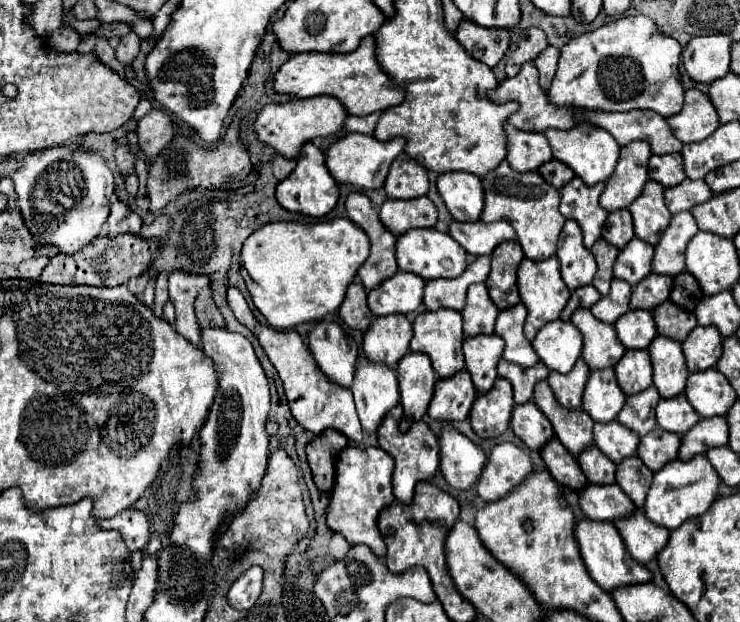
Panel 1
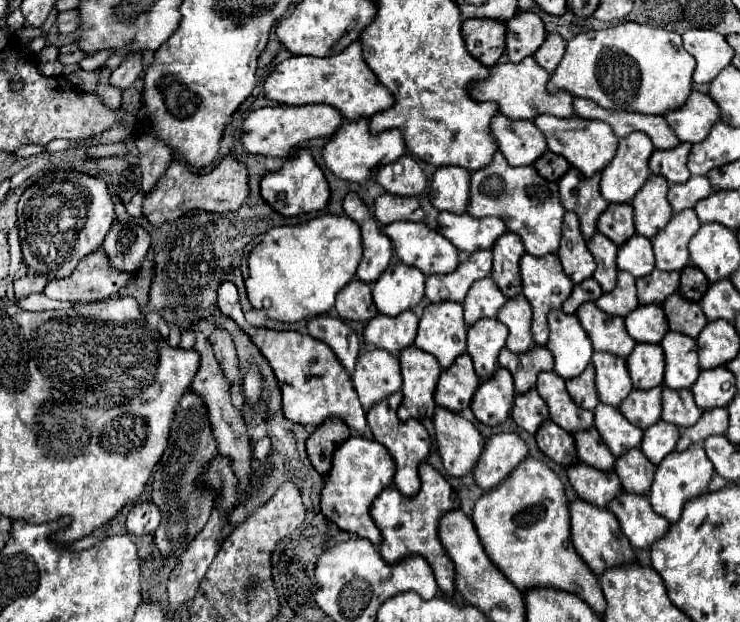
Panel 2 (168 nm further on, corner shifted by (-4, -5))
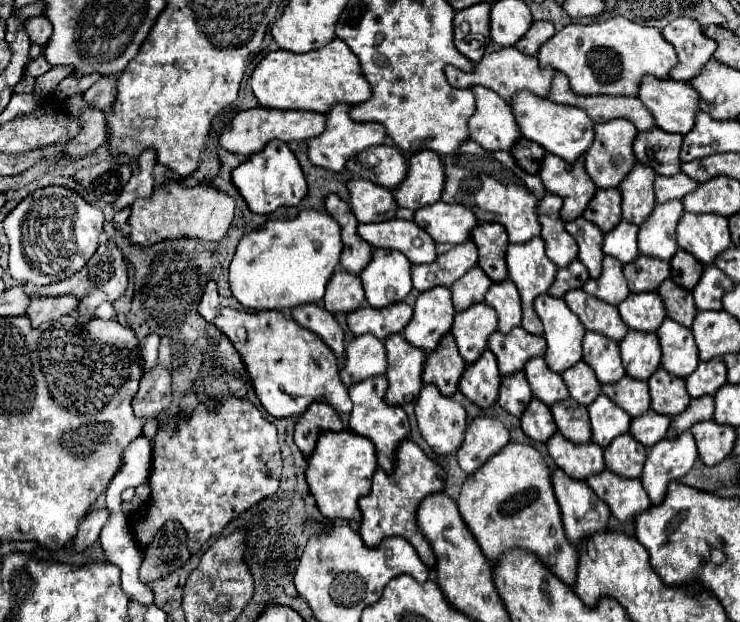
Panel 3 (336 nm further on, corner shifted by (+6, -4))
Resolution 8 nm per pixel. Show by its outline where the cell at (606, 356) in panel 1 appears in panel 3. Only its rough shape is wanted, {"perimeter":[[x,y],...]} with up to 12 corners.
{"perimeter":[[572,289],[564,301],[586,331],[616,343],[628,327],[616,307]]}

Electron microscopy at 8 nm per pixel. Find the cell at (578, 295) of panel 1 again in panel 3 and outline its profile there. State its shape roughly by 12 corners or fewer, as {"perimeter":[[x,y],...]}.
{"perimeter":[[576,259],[568,269],[558,269],[548,289],[550,297],[564,297],[582,289],[588,271]]}

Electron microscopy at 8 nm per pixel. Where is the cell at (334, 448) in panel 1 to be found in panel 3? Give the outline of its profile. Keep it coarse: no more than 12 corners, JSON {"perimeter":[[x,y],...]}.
{"perimeter":[[312,403],[296,421],[294,443],[312,455],[324,431],[342,431],[330,405]]}

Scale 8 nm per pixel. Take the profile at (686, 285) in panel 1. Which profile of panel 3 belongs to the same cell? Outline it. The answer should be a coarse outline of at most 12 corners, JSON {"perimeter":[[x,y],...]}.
{"perimeter":[[686,251],[670,261],[672,281],[692,291],[700,281],[702,265]]}

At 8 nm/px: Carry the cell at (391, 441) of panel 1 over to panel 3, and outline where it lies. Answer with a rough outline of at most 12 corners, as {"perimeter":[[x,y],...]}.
{"perimeter":[[386,377],[352,385],[350,427],[374,443],[378,465],[394,471],[408,439],[402,407],[386,405]]}

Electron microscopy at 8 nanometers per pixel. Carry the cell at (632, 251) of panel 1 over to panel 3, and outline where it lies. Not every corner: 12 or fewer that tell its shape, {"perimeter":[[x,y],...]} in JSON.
{"perimeter":[[626,221],[604,235],[602,251],[622,265],[640,255],[638,227]]}

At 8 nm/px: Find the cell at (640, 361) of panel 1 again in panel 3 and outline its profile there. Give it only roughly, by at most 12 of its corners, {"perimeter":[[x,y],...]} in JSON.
{"perimeter":[[654,333],[620,341],[626,375],[648,381],[660,369]]}

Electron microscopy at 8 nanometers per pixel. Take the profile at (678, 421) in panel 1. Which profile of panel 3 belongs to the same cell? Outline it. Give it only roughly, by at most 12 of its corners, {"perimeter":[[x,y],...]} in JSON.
{"perimeter":[[658,369],[650,379],[652,409],[676,417],[690,405],[684,379]]}

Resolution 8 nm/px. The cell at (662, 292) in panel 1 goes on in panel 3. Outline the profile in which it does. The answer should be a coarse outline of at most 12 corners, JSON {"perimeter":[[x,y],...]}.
{"perimeter":[[640,255],[624,267],[632,293],[650,293],[670,277],[670,263]]}

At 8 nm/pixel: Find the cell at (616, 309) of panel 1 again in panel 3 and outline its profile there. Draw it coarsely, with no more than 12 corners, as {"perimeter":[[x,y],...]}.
{"perimeter":[[604,257],[584,291],[610,305],[630,295],[620,261]]}

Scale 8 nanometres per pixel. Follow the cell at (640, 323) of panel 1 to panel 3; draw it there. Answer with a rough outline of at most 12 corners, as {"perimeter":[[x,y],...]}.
{"perimeter":[[630,293],[618,305],[632,331],[654,333],[666,319],[658,293]]}

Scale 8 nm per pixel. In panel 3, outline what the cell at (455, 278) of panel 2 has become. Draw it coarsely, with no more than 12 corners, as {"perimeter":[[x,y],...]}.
{"perimeter":[[472,241],[438,255],[432,265],[414,265],[414,287],[450,287],[476,267]]}

